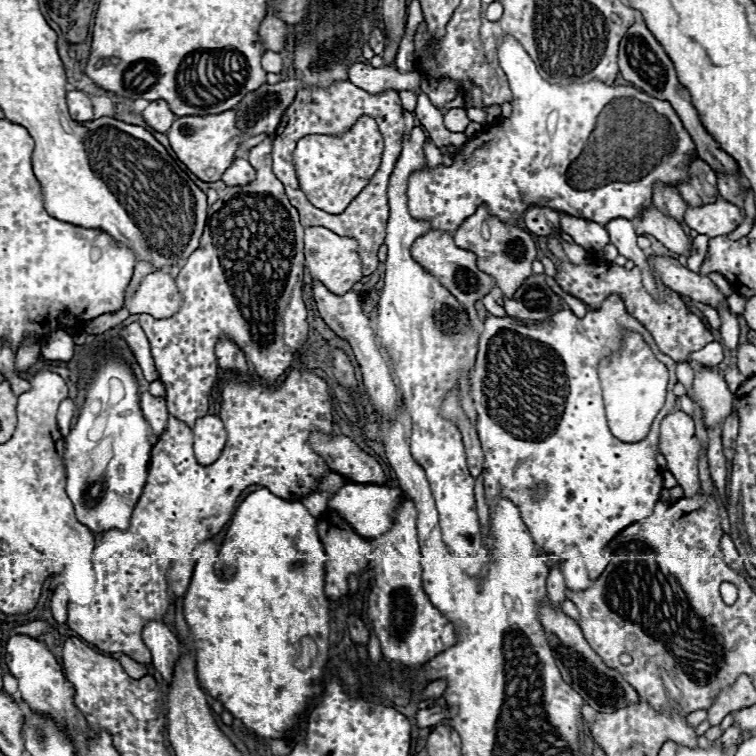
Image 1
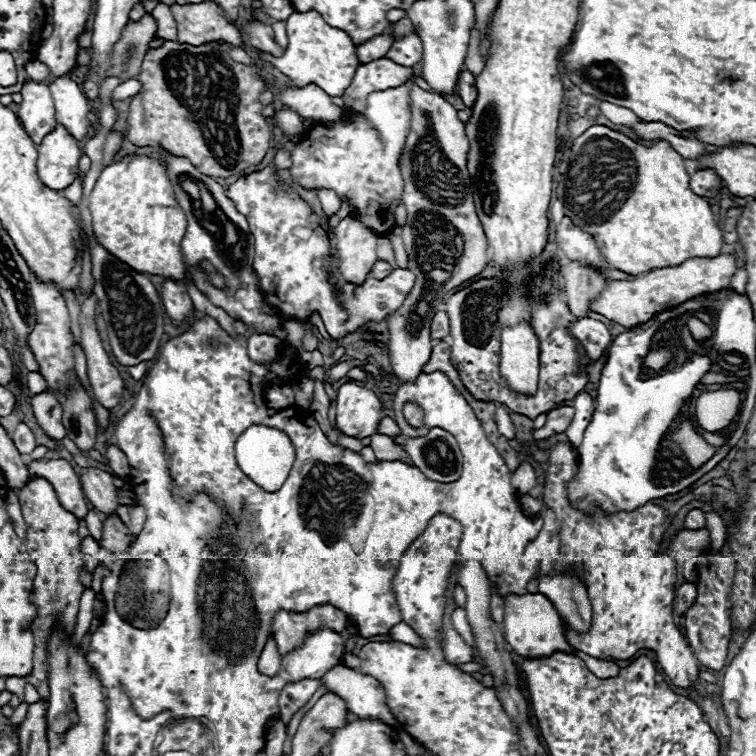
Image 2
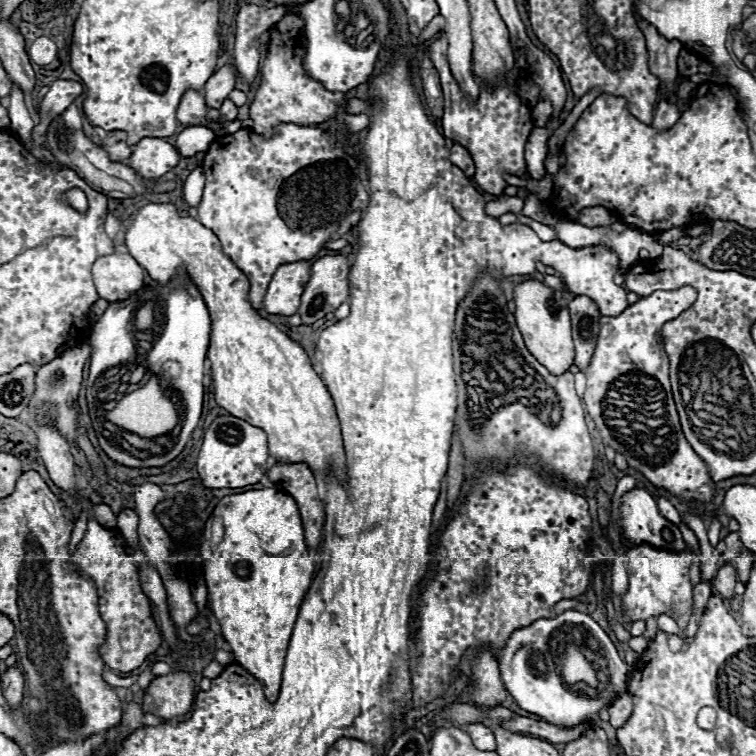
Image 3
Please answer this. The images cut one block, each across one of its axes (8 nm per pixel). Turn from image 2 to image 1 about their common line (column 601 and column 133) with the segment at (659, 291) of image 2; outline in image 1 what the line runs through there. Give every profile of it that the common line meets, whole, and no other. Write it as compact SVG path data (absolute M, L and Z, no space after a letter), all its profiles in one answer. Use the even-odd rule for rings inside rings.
M156 270L140 282L138 290L126 302L130 314L150 314L154 318L170 318L182 306L180 290L166 270Z

